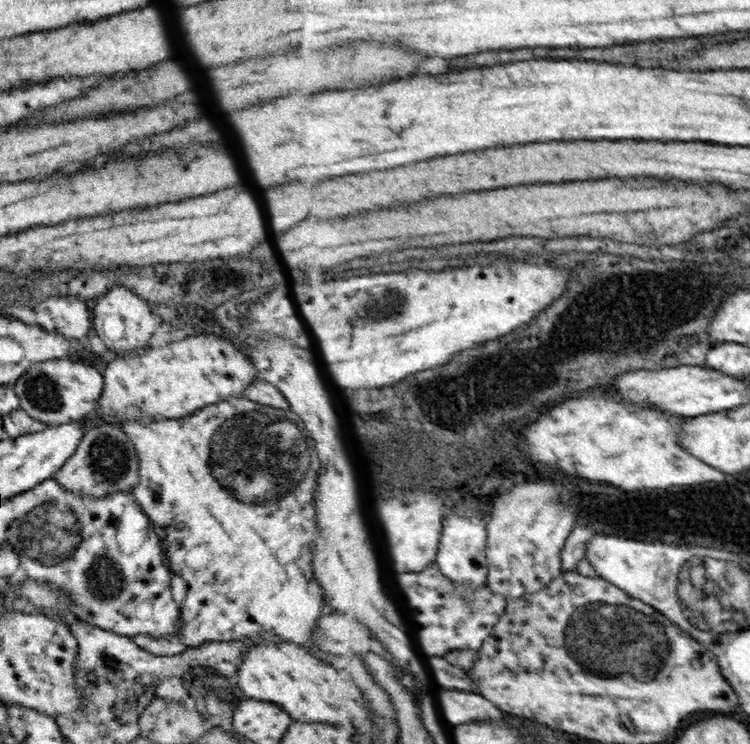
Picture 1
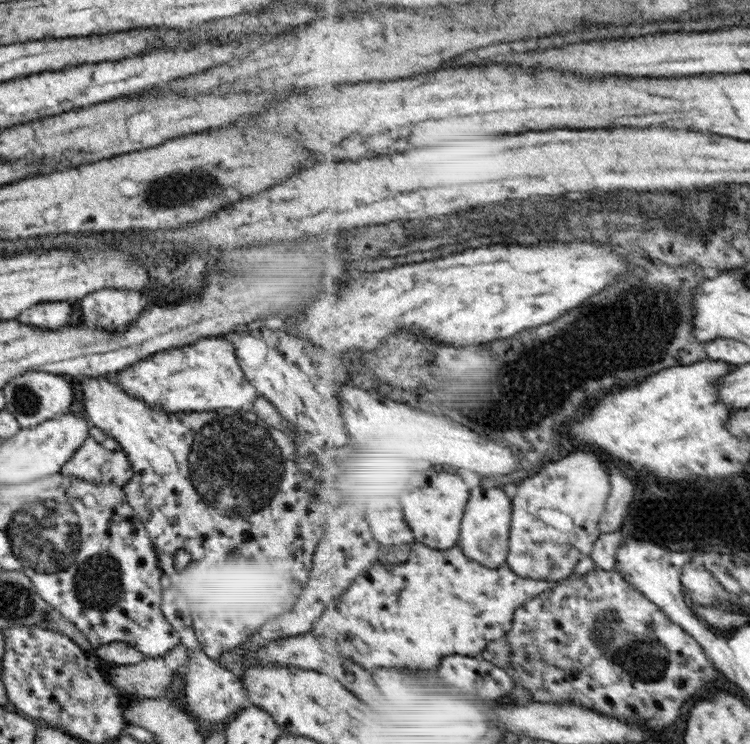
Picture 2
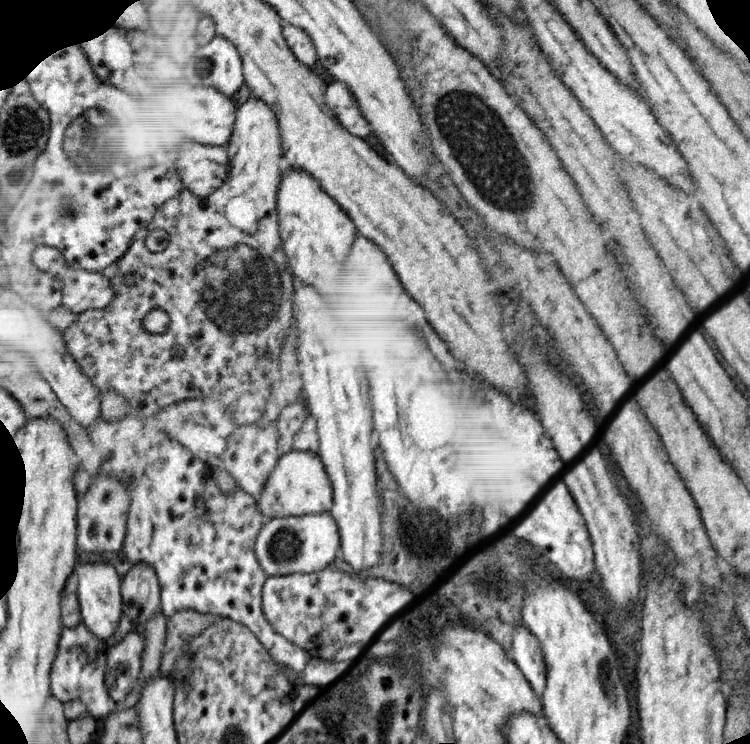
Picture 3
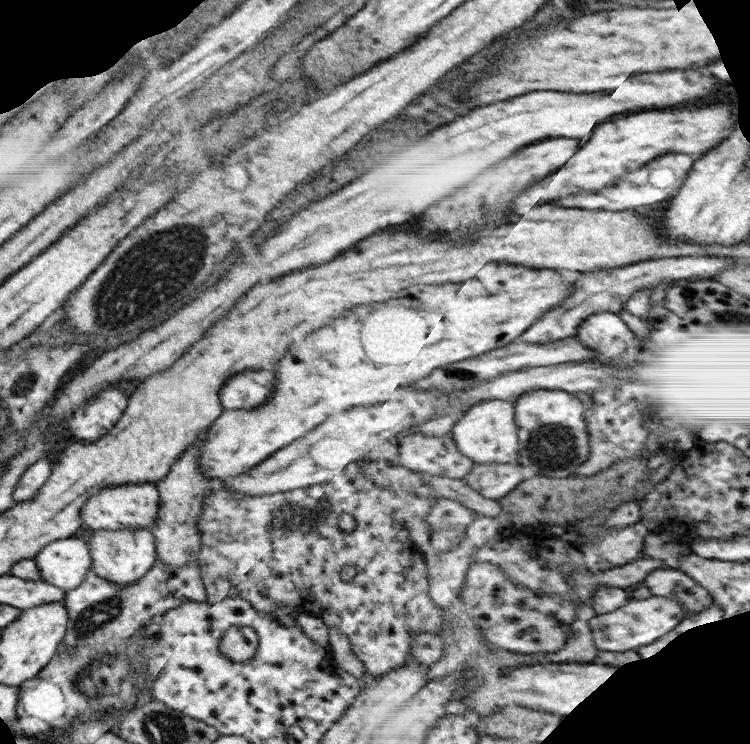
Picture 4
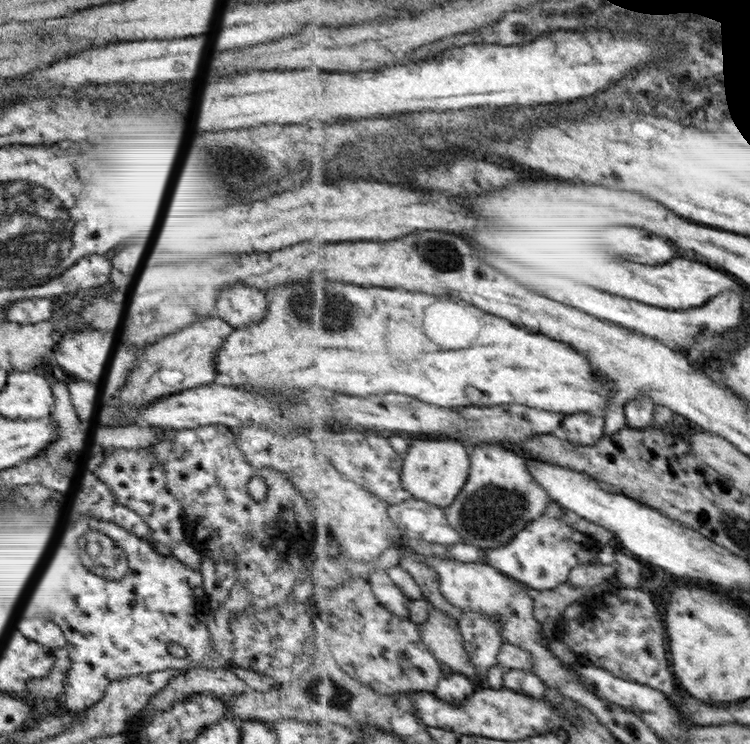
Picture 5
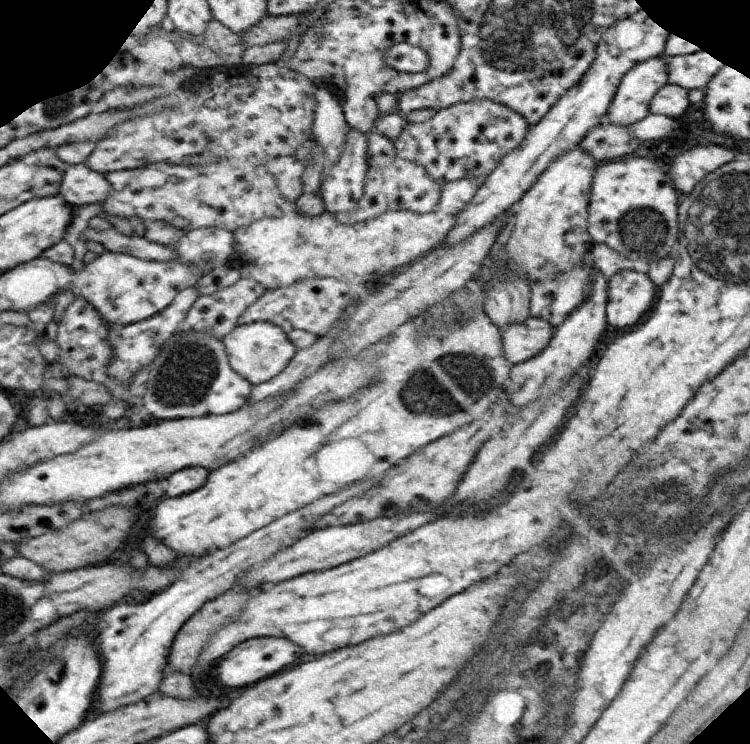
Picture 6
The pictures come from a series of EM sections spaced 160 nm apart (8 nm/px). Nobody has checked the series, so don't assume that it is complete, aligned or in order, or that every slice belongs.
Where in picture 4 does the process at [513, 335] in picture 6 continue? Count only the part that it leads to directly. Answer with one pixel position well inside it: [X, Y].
[245, 391]

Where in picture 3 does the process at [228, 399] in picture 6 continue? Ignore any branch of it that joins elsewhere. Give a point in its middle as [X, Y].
[305, 546]

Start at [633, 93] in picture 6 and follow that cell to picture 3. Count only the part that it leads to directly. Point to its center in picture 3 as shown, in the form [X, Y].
[216, 64]

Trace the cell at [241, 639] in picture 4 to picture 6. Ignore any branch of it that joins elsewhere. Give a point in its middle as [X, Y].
[404, 57]

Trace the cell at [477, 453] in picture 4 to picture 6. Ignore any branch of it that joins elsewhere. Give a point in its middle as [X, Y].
[257, 353]

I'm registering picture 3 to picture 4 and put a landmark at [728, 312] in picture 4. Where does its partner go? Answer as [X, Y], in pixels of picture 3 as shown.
[397, 713]

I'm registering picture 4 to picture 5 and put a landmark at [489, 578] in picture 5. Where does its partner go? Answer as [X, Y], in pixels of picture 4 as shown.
[585, 493]

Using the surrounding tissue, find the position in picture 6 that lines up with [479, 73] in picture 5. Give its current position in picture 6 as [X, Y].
[499, 663]

